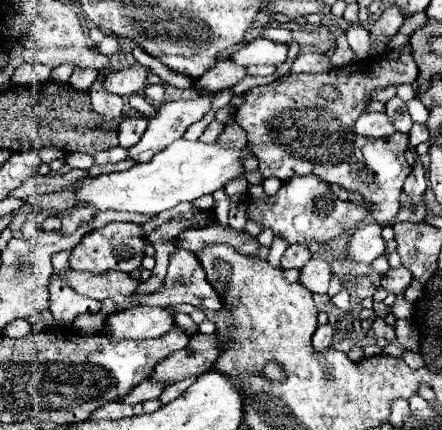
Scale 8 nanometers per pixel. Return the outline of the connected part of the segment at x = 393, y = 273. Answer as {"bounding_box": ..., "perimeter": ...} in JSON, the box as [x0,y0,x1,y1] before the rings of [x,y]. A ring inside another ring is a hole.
{"bounding_box":[382,267,412,295],"perimeter":[[[398,267],[398,269],[388,269],[388,273],[382,277],[382,289],[386,289],[388,293],[394,295],[402,295],[406,291],[406,287],[412,281],[412,273],[406,267]]]}

